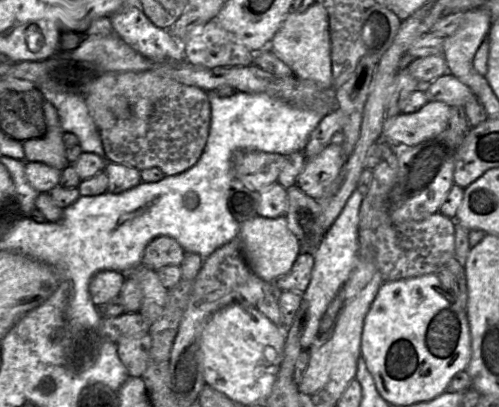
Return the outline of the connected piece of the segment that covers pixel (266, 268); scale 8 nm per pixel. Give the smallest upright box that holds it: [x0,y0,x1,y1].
[238,215,301,281]

